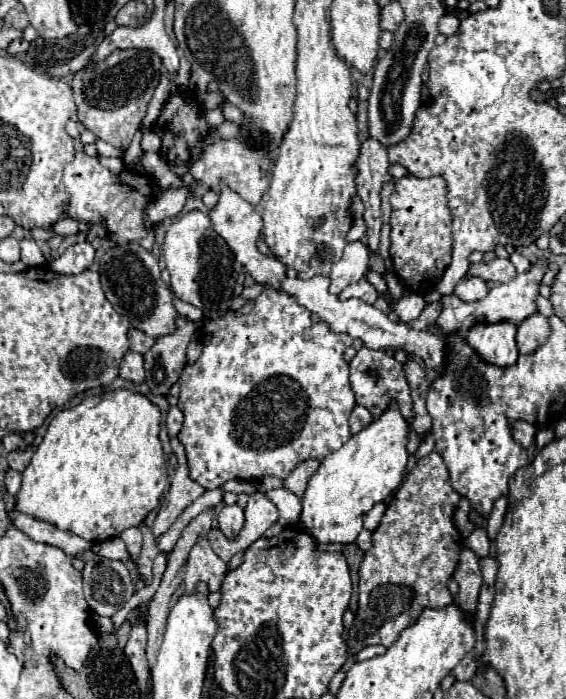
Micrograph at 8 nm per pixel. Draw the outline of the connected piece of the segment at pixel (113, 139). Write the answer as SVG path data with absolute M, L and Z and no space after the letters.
M144 49L114 51L108 59L96 65L88 65L74 75L74 99L78 105L80 123L92 131L98 139L128 149L136 129L140 127L148 103L162 75L162 61L156 53Z

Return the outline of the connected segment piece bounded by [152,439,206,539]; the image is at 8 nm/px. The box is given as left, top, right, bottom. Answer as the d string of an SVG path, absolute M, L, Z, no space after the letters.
M172 439L172 451L178 459L178 469L170 481L170 491L164 495L158 517L154 521L152 533L158 539L164 531L168 531L168 527L176 521L176 517L192 503L196 501L206 489L200 487L196 481L190 479L188 475L188 465L186 465L186 453L184 453L184 445L178 439Z

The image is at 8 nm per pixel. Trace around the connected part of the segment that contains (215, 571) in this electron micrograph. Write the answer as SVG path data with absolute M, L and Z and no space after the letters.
M202 537L190 551L188 555L188 563L186 563L186 577L184 577L184 585L186 585L186 593L192 595L196 593L198 583L206 583L208 591L220 591L222 579L226 575L228 567L226 563L212 551L210 543L206 537Z

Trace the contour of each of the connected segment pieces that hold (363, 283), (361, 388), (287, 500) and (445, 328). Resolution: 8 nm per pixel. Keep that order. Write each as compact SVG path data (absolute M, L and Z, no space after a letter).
M360 279L358 283L352 283L352 285L348 285L340 295L338 295L340 299L350 299L350 297L358 297L358 299L362 299L364 303L368 303L368 305L372 305L376 299L378 299L378 291L366 281L366 279Z
M362 347L350 363L350 383L356 395L356 403L368 407L368 411L372 411L374 417L378 417L388 407L388 401L396 399L404 419L412 423L412 399L408 391L408 383L404 379L402 365L388 351L374 351L374 349Z
M268 489L264 495L278 507L278 513L280 513L278 523L282 527L294 527L298 523L298 517L302 513L298 495L292 495L290 491L284 491L284 489Z
M540 261L540 263L532 265L530 271L518 273L516 279L512 279L510 283L494 285L484 299L474 301L474 303L466 303L462 299L458 299L456 295L442 297L442 313L436 319L436 327L444 335L450 335L450 333L466 331L466 329L470 329L470 327L474 327L478 323L492 325L492 323L500 323L500 321L510 321L514 325L520 325L528 315L536 313L536 295L538 295L544 271L546 271L546 261Z

